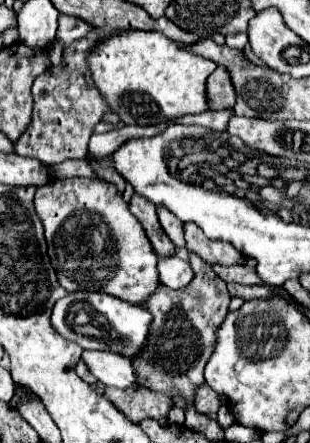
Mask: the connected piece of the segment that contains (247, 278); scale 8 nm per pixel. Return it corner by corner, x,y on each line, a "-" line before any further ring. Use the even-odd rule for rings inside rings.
219,264
212,266
212,269
219,275
226,283
239,283
243,285
263,285
270,289
278,288
273,285
265,285
261,279
259,279
256,271
247,266
234,265
224,268

